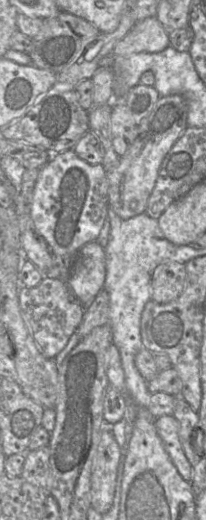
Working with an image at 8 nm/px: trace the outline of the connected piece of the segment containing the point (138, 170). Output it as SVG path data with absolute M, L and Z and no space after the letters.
M181 95L160 97L152 112L137 126L137 137L117 165L107 171L109 207L122 219L145 213L160 165L187 126L187 103Z

